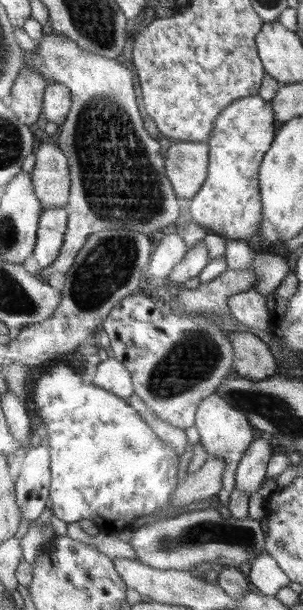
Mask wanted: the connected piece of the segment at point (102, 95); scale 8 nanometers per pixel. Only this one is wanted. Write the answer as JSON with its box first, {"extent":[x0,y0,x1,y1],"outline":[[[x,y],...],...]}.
{"extent":[23,31,179,282],"outline":[[[54,31],[50,35],[45,34],[37,43],[34,51],[24,51],[23,67],[41,72],[47,82],[66,85],[72,95],[72,107],[66,120],[61,124],[58,145],[68,159],[70,171],[70,194],[66,207],[68,224],[64,233],[64,244],[55,263],[36,273],[39,280],[48,282],[53,272],[66,274],[92,233],[126,229],[153,235],[158,231],[169,231],[179,219],[179,203],[166,174],[165,158],[161,154],[159,140],[149,137],[143,129],[143,120],[135,101],[137,97],[131,71],[117,59],[85,51],[72,39],[57,35]]]}

